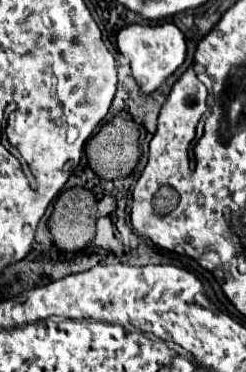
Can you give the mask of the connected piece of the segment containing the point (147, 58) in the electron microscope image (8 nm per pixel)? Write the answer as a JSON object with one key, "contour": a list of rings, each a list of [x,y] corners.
{"contour":[[[165,22],[161,26],[141,26],[141,24],[125,26],[117,34],[117,44],[121,54],[129,58],[131,74],[139,84],[143,96],[151,96],[185,60],[185,36],[171,22]]]}

